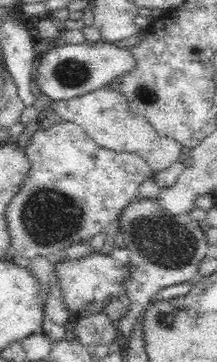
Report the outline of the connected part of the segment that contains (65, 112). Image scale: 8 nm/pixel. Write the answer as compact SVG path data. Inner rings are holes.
M105 87L94 92L83 94L70 100L51 101L46 108L37 104L25 107L20 116L20 122L26 126L27 122L39 121L38 114L45 117L49 112L54 112L64 122L74 122L99 146L115 152L128 152L144 158L154 174L170 168L179 161L182 146L178 141L159 135L150 121L130 111L128 101L116 89Z

